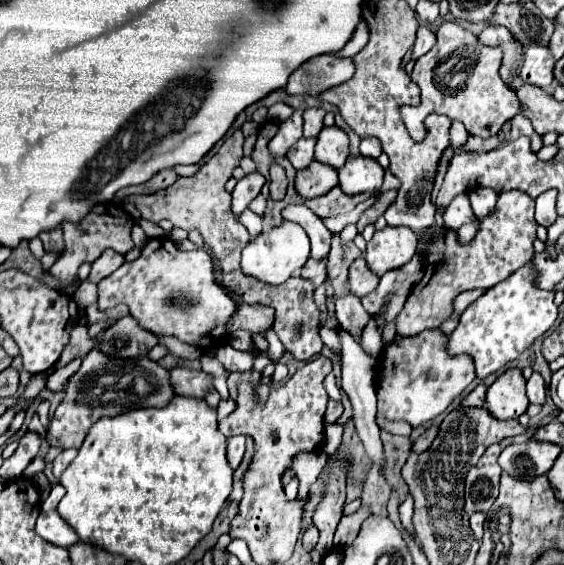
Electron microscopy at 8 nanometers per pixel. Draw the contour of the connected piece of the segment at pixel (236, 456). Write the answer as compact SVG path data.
M240 435L240 437L228 437L228 449L226 449L226 457L228 457L228 463L232 469L236 469L242 461L242 455L244 455L244 443L246 439Z

